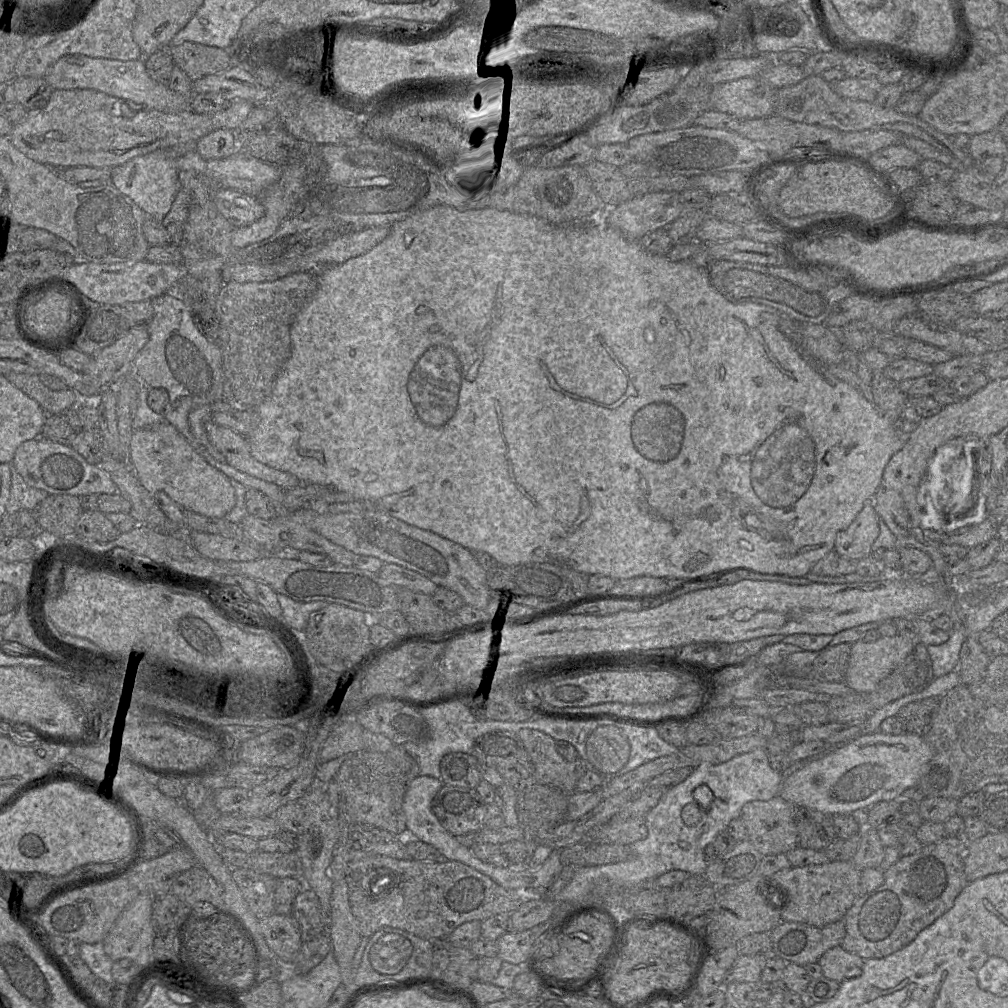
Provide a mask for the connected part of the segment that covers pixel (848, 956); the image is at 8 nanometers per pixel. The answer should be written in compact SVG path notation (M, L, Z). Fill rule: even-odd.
M836 946L827 950L818 960L818 964L822 968L822 972L825 978L841 982L845 979L851 979L856 977L849 977L848 971L854 970L854 968L862 968L864 959L854 953L846 951L842 946Z

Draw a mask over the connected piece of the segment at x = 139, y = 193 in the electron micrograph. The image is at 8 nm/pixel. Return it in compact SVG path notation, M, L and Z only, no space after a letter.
M164 150L135 157L120 166L112 168L110 182L121 193L138 205L149 218L162 222L172 207L177 192L181 188L179 170L175 159Z

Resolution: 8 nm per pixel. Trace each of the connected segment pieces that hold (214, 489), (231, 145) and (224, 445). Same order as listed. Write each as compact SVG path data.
M168 421L135 430L130 442L130 458L131 468L146 490L151 494L165 492L183 510L224 518L235 505L231 478L210 465Z
M215 129L196 141L196 151L206 160L227 158L237 152L236 133Z
M212 420L206 421L204 428L211 445L223 455L230 466L281 488L297 487L301 484L296 476L256 460L250 452L247 438L242 435Z

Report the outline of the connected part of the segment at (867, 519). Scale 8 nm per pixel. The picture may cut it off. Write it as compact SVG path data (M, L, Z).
M873 499L867 501L854 521L838 532L834 551L851 560L861 560L872 555L872 545L880 532L880 518Z

